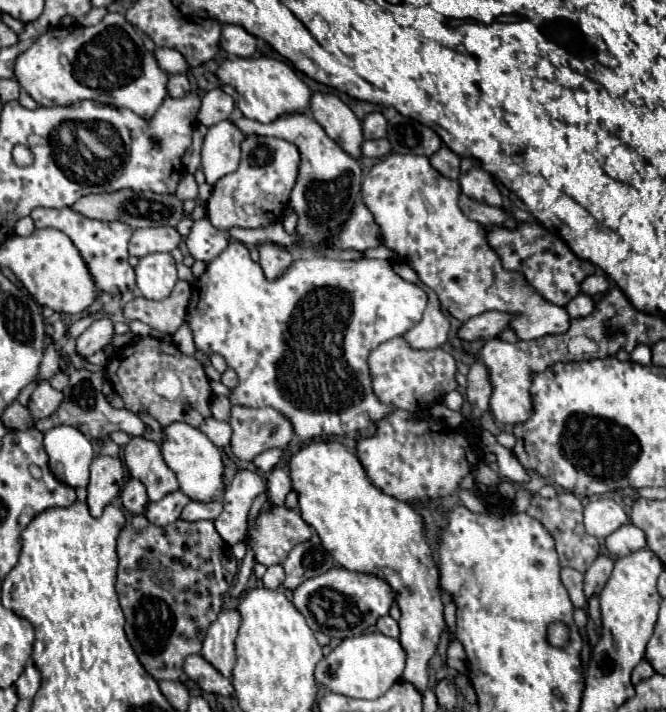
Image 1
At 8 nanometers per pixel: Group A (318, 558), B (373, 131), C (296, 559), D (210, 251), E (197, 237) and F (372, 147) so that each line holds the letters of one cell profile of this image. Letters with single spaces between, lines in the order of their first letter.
A C
B
D E
F

